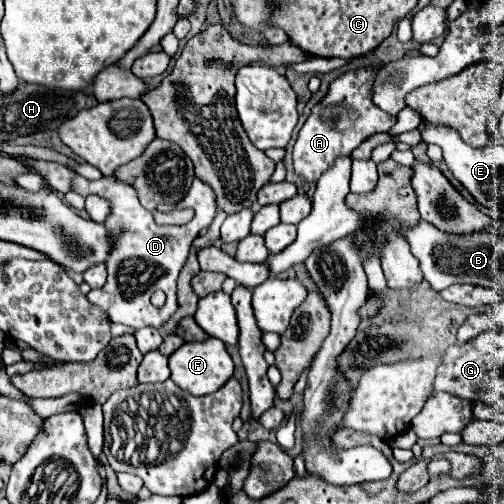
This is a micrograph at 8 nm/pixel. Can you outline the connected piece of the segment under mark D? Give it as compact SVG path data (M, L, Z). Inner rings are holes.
M75 176L71 182L71 188L83 198L89 194L95 194L105 198L111 204L111 212L105 218L105 228L115 238L109 250L109 256L105 260L105 266L109 268L109 278L103 288L91 290L87 294L89 302L95 306L101 306L109 314L111 322L119 322L137 330L145 326L155 326L155 328L163 326L171 318L171 314L177 310L175 282L187 260L189 246L199 236L199 232L211 224L217 212L213 190L195 178L185 200L181 200L181 204L175 206L175 208L193 208L195 218L185 226L159 226L153 220L153 212L143 210L143 206L139 204L135 190L129 188L129 184L125 182L113 180L113 176L103 176L97 182L91 182L83 176ZM155 290L163 290L167 296L163 308L155 308L149 302Z

